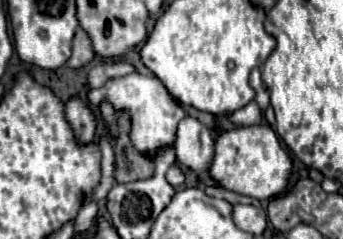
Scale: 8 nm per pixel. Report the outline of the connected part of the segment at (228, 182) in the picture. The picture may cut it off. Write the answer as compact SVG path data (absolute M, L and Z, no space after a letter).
M252 125L252 127L222 131L214 139L214 157L208 173L218 185L226 187L228 191L260 201L272 199L288 189L290 171L292 171L292 159L268 125Z

